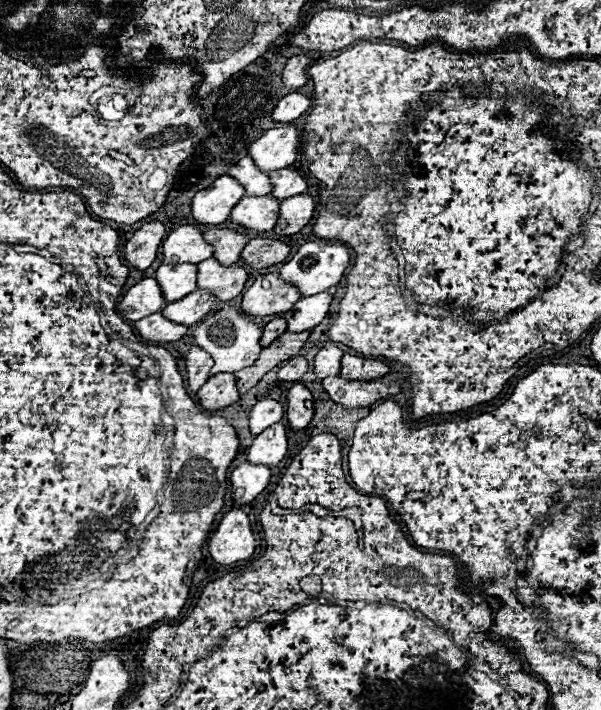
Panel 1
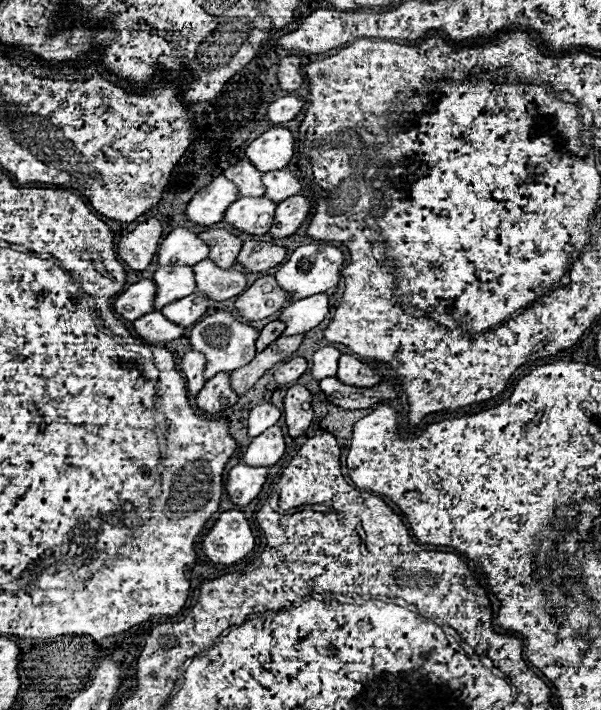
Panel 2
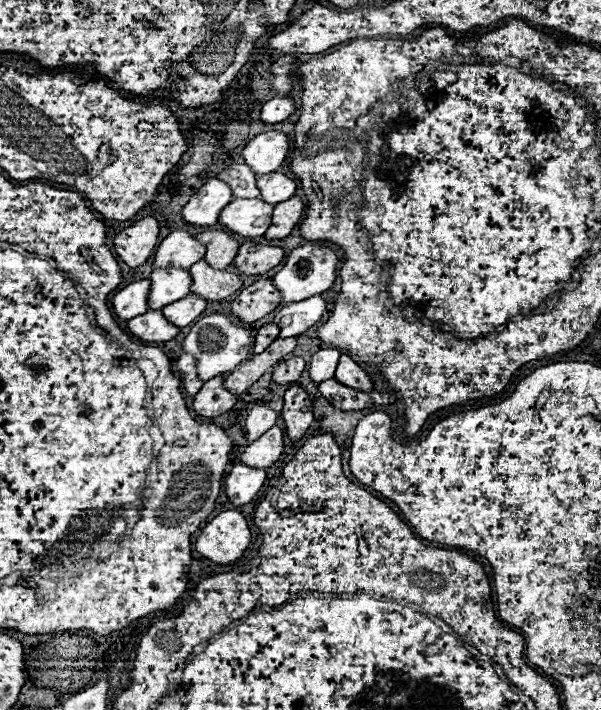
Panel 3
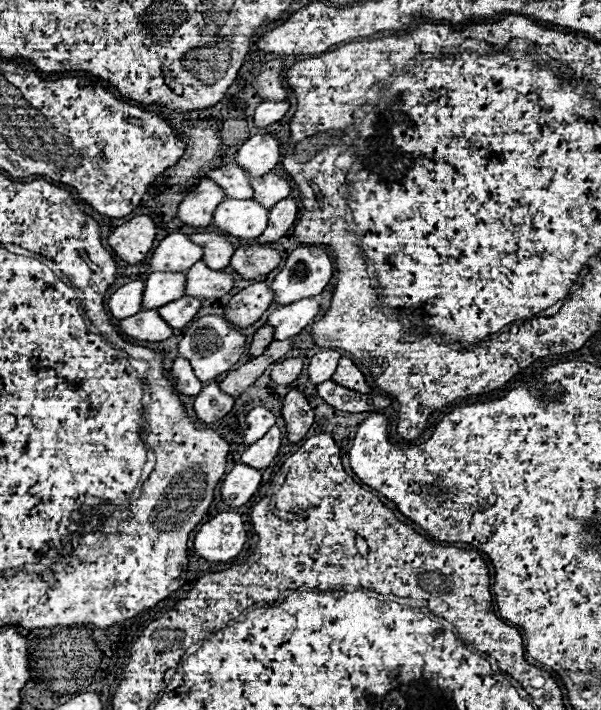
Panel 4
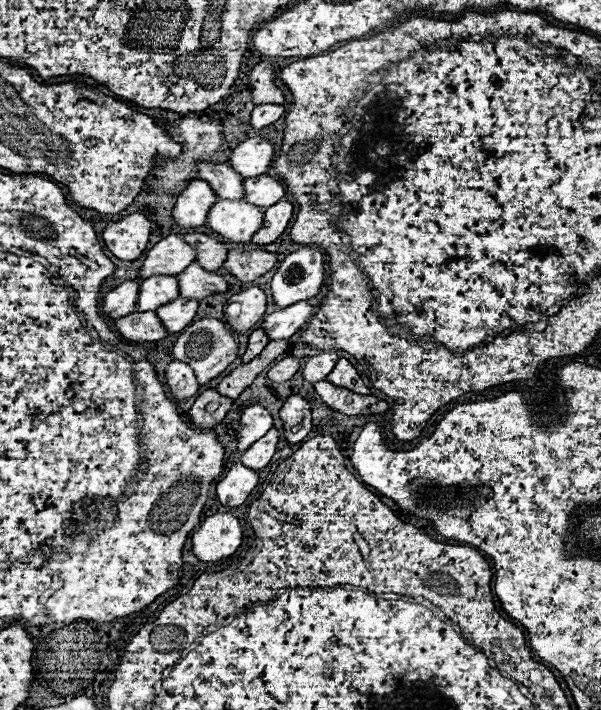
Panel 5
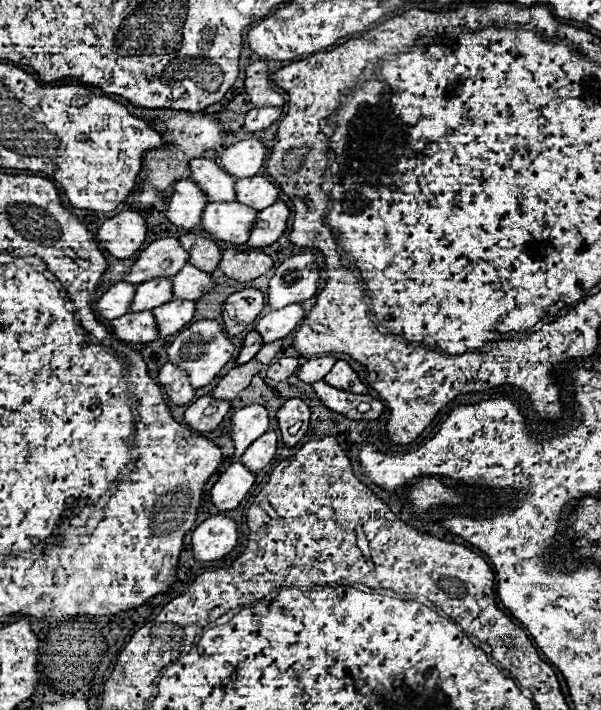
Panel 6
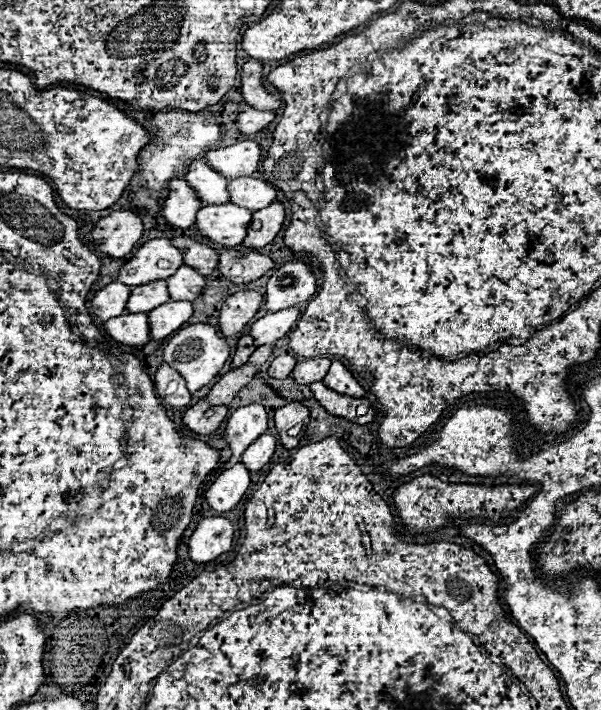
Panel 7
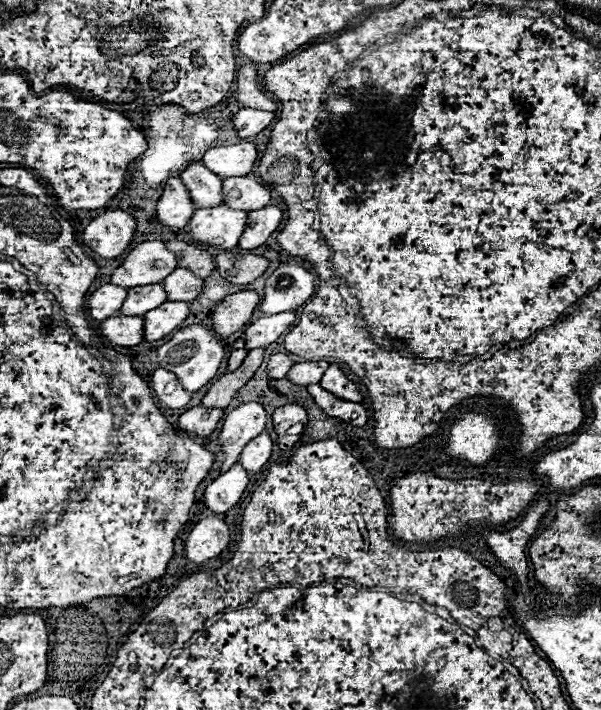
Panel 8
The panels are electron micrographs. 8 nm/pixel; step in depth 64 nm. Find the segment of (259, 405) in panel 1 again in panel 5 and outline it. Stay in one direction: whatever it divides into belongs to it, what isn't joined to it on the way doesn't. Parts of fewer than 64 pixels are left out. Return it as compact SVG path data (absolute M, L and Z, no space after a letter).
M250 406L242 412L242 418L240 418L240 442L238 442L238 450L244 452L250 444L254 444L260 436L264 436L270 428L272 428L274 420L270 416L270 412L262 406Z

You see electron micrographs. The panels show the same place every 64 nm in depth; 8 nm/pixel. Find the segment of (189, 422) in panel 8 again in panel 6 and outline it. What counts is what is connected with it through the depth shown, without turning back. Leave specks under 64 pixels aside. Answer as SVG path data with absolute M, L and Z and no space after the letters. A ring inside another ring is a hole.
M206 394L202 398L198 398L184 414L184 420L186 424L190 424L192 428L196 430L202 430L202 432L210 432L214 430L226 416L226 412L230 410L230 402L224 402L224 400L214 400L212 394ZM210 406L216 406L212 414L208 414L208 408Z

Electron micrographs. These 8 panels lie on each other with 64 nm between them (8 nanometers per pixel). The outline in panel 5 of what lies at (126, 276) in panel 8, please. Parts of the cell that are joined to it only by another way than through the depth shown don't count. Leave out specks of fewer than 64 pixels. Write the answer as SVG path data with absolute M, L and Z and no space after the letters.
M172 234L162 238L158 244L154 244L152 250L144 254L144 266L138 272L138 278L144 280L156 272L180 274L194 260L196 260L196 250L190 244L186 244L182 236Z

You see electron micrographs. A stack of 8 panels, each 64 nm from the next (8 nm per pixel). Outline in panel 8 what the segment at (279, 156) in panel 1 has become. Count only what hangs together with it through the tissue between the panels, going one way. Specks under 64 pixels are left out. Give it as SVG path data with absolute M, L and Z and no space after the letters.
M240 142L222 148L210 148L204 156L204 164L212 168L220 178L224 176L248 176L258 158L256 144Z

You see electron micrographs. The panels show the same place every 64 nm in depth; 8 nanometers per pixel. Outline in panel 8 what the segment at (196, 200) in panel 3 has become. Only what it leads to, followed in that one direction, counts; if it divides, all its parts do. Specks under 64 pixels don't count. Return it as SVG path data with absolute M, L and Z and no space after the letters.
M168 178L162 198L156 206L156 216L164 226L172 228L184 228L188 220L192 218L192 212L196 212L194 202L190 200L190 194L180 178Z

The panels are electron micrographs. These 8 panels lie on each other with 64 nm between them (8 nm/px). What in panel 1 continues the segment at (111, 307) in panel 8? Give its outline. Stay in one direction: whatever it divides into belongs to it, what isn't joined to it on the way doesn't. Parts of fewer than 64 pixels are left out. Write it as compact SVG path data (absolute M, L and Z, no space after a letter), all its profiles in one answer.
M146 278L142 282L138 282L136 286L132 286L122 302L118 304L118 312L136 322L140 320L140 316L150 316L152 312L162 312L166 308L166 300L164 300L164 294L158 286L158 282L154 278Z

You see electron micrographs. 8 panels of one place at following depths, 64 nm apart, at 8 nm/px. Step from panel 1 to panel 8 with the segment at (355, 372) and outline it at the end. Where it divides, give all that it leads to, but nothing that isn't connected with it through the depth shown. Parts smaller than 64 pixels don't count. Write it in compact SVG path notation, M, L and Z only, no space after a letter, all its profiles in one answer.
M330 364L324 378L320 380L320 386L324 386L328 392L332 392L338 398L344 398L344 400L350 400L350 402L362 402L360 388L336 364Z

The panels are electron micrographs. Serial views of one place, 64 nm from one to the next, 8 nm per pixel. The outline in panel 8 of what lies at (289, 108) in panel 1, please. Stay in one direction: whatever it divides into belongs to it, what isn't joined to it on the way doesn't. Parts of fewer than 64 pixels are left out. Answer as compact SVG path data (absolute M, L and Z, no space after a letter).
M242 108L240 112L236 112L232 122L234 122L238 136L248 138L248 136L256 136L260 130L264 130L272 118L274 118L274 112L264 112L264 110L256 110L256 108Z

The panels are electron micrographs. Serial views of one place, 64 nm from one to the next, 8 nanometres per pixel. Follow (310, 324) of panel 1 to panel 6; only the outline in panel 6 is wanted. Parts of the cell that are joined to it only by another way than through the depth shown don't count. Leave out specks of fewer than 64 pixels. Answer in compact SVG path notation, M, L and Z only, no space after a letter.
M292 304L280 310L272 310L258 320L256 332L260 332L264 342L282 340L300 326L300 320L304 320L304 316L306 310L302 304Z

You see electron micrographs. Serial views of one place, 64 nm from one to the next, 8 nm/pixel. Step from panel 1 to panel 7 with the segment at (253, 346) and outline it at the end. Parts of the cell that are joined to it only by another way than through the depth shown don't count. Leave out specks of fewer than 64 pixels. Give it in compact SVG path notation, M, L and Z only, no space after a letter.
M202 322L190 324L188 328L178 330L172 336L172 340L164 346L164 362L184 376L190 392L196 392L202 386L206 386L208 382L212 382L214 376L222 370L228 356L230 356L230 346L222 338L222 334L216 330L216 326L214 324L202 324Z

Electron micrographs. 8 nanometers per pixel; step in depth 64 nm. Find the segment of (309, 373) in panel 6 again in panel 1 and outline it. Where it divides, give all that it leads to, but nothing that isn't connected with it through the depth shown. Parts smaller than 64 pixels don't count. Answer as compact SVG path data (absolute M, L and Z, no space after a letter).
M324 346L316 358L314 358L314 374L318 378L328 378L328 376L338 376L340 374L340 360L342 360L342 350L336 346Z

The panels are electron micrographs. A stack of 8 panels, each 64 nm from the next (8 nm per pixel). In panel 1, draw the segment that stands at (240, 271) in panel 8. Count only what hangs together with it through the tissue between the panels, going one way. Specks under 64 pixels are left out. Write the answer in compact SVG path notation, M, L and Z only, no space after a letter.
M252 238L242 252L242 260L246 260L246 264L252 268L262 270L262 268L284 262L288 258L288 254L290 254L290 246L280 240Z

